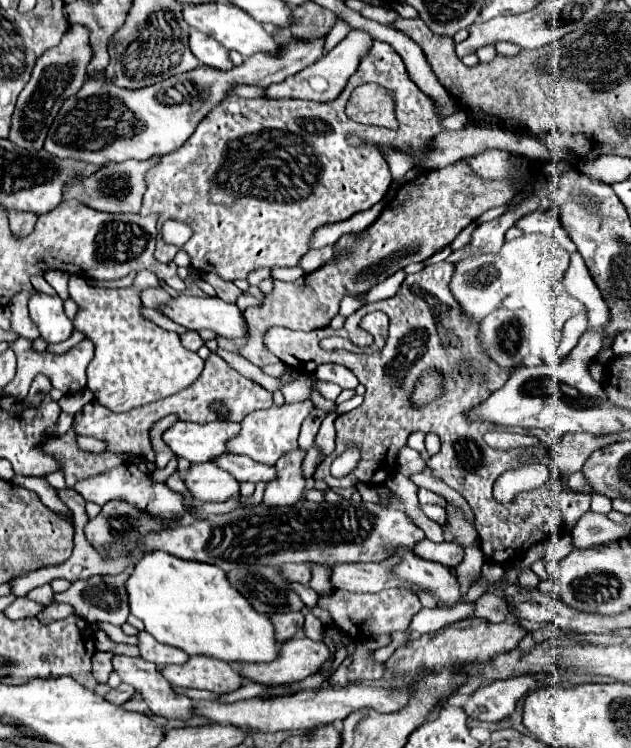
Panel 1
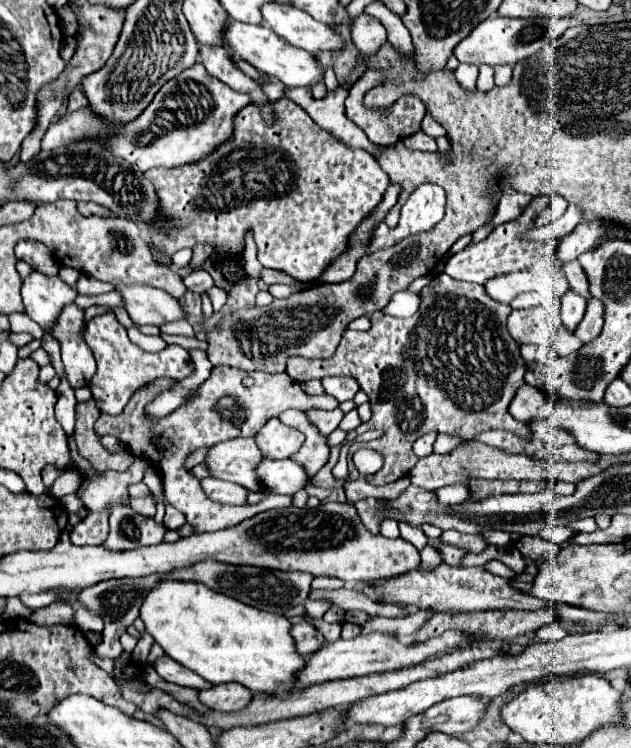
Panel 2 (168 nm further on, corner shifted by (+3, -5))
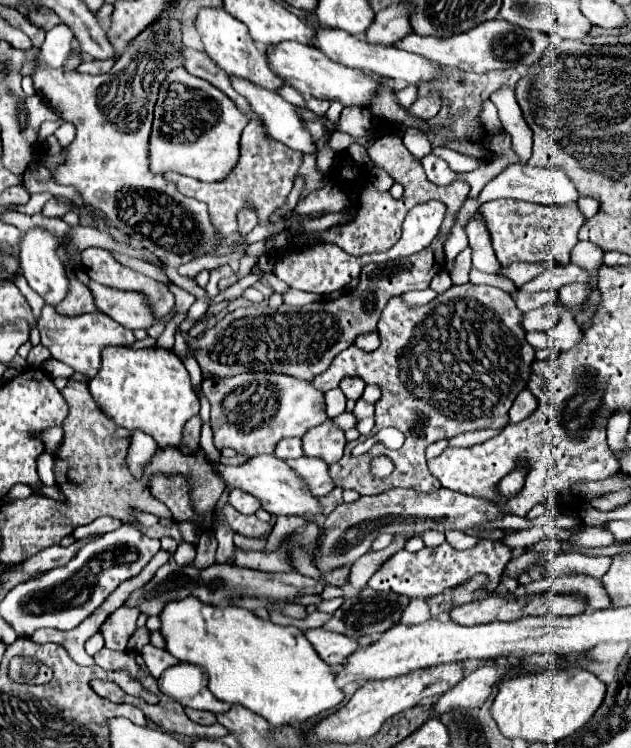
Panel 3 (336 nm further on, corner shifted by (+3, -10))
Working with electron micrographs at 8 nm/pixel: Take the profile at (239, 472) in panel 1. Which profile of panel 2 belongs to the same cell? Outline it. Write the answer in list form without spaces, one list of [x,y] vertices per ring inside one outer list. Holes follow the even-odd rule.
[[[266,459],[266,463],[258,467],[258,475],[262,475],[262,483],[266,483],[266,493],[294,495],[310,483],[310,475],[294,459]]]

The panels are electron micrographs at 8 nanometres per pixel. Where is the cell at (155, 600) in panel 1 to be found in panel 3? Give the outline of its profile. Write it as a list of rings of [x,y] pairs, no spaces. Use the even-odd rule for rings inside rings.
[[[184,598],[166,604],[160,612],[160,632],[166,640],[166,650],[180,662],[198,664],[208,674],[210,692],[228,704],[242,704],[244,708],[260,714],[274,726],[308,722],[320,712],[332,710],[342,702],[344,694],[334,684],[334,674],[314,652],[312,644],[306,642],[302,630],[294,626],[280,626],[270,620],[258,618],[254,612],[240,606],[212,606],[198,598]]]

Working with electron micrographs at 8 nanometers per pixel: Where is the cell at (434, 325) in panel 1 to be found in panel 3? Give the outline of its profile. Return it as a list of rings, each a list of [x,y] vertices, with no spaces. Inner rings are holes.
[[[472,282],[464,286],[452,286],[446,292],[438,294],[432,302],[420,308],[406,308],[398,298],[390,298],[378,320],[380,348],[366,352],[358,346],[342,350],[328,370],[312,378],[310,384],[322,392],[338,388],[344,378],[362,378],[366,384],[376,384],[382,390],[380,400],[376,402],[376,426],[374,432],[386,426],[394,426],[404,432],[406,442],[400,450],[374,450],[374,454],[386,454],[394,462],[394,472],[388,478],[376,480],[370,476],[370,470],[334,470],[330,466],[330,476],[340,488],[352,488],[364,494],[380,494],[390,488],[412,488],[422,492],[438,490],[438,480],[430,474],[424,458],[428,444],[450,438],[468,430],[480,428],[504,428],[508,424],[508,410],[520,390],[526,388],[530,366],[534,362],[534,348],[524,340],[524,330],[520,326],[522,312],[516,308],[508,292],[494,286],[476,286]]]

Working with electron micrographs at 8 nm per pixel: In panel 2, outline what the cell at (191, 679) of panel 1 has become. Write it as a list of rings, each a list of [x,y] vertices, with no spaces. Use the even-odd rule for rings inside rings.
[[[226,683],[224,687],[212,687],[210,691],[200,691],[200,701],[214,711],[230,713],[244,709],[246,703],[252,701],[252,693],[238,683],[236,685]]]

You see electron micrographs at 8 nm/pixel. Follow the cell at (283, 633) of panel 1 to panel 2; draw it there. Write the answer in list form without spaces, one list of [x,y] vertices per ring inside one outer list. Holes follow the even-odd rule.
[[[306,621],[292,625],[290,633],[292,633],[292,637],[296,641],[296,647],[298,647],[298,651],[302,655],[314,655],[326,643],[322,639],[322,635],[318,635],[318,631],[310,623],[306,623]]]

